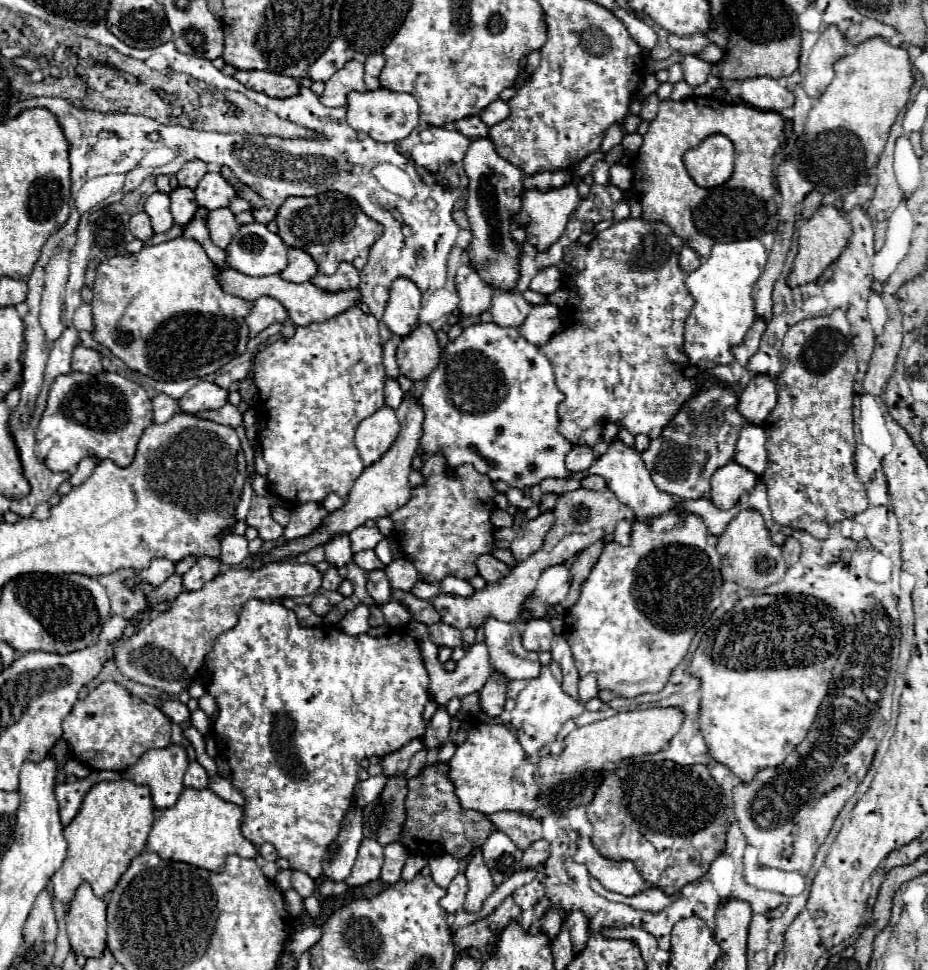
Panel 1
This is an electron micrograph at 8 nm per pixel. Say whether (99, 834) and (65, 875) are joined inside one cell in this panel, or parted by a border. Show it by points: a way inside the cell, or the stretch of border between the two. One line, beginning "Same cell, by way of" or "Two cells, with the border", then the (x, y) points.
Same cell, by way of (90, 854)

